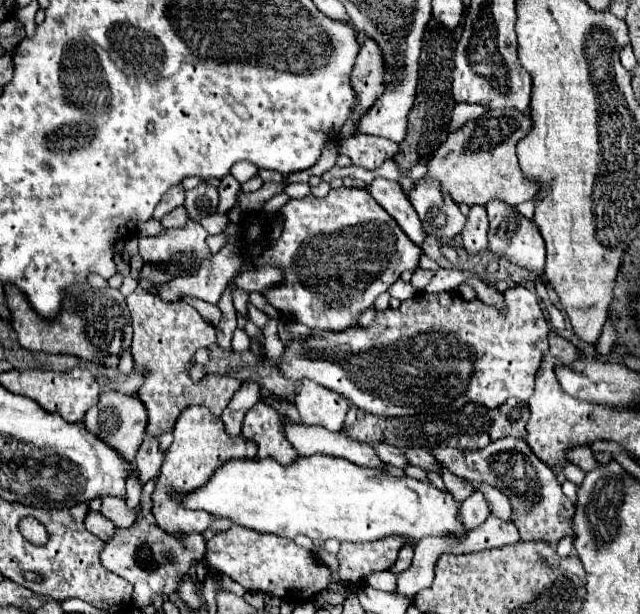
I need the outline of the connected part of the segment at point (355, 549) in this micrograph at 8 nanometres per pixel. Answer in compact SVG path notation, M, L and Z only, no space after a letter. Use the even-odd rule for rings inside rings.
M386 540L386 544L350 544L342 542L338 552L340 570L336 578L340 582L360 584L374 570L386 570L394 564L402 540Z

